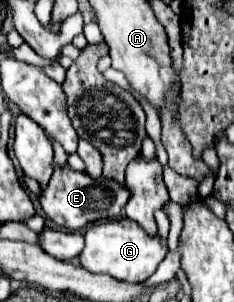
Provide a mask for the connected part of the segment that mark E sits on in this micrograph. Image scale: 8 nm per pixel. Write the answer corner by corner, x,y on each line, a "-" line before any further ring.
55,165
53,177
47,187
43,187
41,193
41,207
49,215
51,221
55,221
61,227
67,227
71,231
79,231
87,225
91,225
97,219
113,219
119,217
119,209
125,207
129,201
129,189
127,185
119,185
117,181
109,181
105,177
91,179
87,173
73,171
69,167

